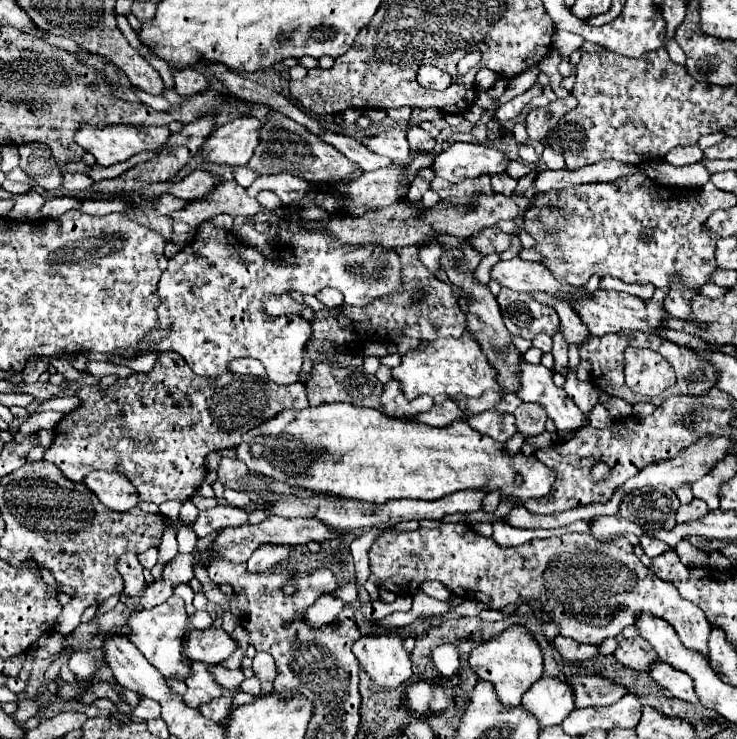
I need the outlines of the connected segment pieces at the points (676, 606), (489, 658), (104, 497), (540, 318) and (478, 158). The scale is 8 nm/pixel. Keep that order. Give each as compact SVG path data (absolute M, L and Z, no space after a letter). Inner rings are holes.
M464 521L444 523L436 529L420 527L416 531L396 531L390 527L374 541L370 549L370 561L372 573L378 577L380 587L396 595L414 595L424 581L436 579L444 583L454 595L462 599L476 599L480 603L486 603L494 611L504 611L508 605L520 605L528 599L538 599L542 613L558 625L560 635L590 645L598 645L608 637L620 635L628 625L636 623L642 611L646 611L668 621L686 647L692 647L702 655L708 655L710 623L706 615L702 615L700 607L682 599L672 583L656 579L650 567L646 567L634 553L634 547L626 537L600 543L594 541L588 533L568 533L564 537L532 539L518 547L500 547L492 537L478 535Z
M510 627L498 635L494 635L490 641L478 645L472 649L468 663L472 671L478 675L478 681L488 681L494 685L494 691L498 695L498 701L504 707L518 707L522 695L528 691L532 683L536 683L542 677L542 653L532 637L530 631L524 627Z
M92 471L84 483L106 507L114 511L128 511L140 501L136 487L126 479L126 475L118 475L116 471Z
M502 287L498 303L504 317L504 325L512 335L534 339L538 333L554 335L558 331L556 311L534 301L530 293L516 293Z
M454 143L434 159L434 169L450 183L458 183L466 177L478 177L482 173L506 171L510 159L504 151L480 145L480 143Z

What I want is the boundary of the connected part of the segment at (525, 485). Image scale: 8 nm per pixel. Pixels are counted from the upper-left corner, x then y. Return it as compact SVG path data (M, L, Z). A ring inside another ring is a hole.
M326 403L318 407L306 407L302 411L282 411L274 419L250 429L242 443L236 447L236 457L246 463L250 471L256 471L276 481L284 481L290 487L304 487L316 493L332 493L374 503L384 503L388 499L434 501L454 491L474 487L486 491L500 489L502 495L514 495L518 503L524 503L530 497L548 495L556 479L554 471L542 465L536 457L524 457L522 453L516 453L516 457L506 455L502 443L496 443L488 435L474 431L462 419L454 421L450 427L440 429L424 423L392 419L376 409L358 407L350 403ZM516 475L522 475L522 485L514 485Z

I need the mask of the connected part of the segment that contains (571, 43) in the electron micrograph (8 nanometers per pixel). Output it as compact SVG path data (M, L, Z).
M556 31L554 33L554 45L556 49L562 53L562 57L570 55L574 49L578 49L584 43L584 39L580 35L572 35L566 31Z

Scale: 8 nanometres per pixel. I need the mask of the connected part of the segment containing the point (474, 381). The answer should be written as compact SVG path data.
M434 339L430 341L430 347L434 353L420 351L428 343L422 343L418 349L408 351L402 359L400 367L392 369L392 377L400 379L402 391L406 399L416 399L418 395L446 395L446 397L478 397L484 391L500 391L500 383L496 379L496 367L492 367L482 355L482 349L474 339Z

